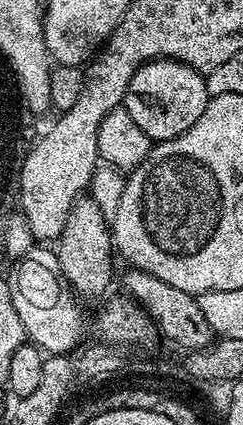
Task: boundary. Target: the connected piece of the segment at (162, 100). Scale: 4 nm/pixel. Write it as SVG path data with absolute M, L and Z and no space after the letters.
M156 58L152 62L145 62L132 76L128 84L124 108L132 120L136 120L138 127L146 133L155 143L163 142L169 138L180 136L204 116L204 108L210 102L210 94L206 90L205 77L199 71L193 70L183 62L173 62L170 58Z

